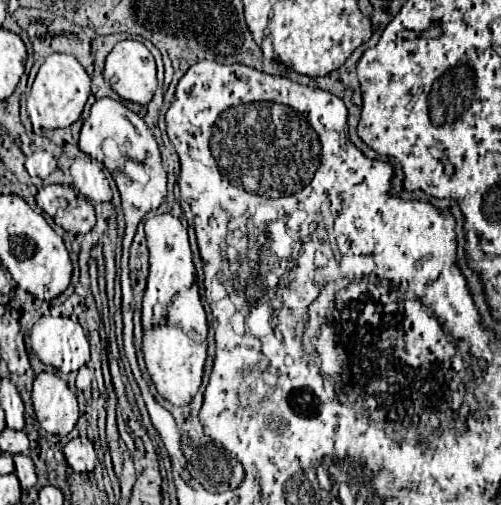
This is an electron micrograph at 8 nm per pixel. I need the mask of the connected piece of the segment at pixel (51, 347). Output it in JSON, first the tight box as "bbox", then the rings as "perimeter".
{"bbox":[29,316,89,374],"perimeter":[[[41,316],[35,326],[29,332],[29,340],[31,340],[31,350],[33,354],[43,362],[49,364],[57,370],[61,370],[63,374],[69,372],[77,372],[85,362],[89,362],[89,342],[87,342],[87,334],[83,332],[79,322],[73,322],[67,316]]]}

